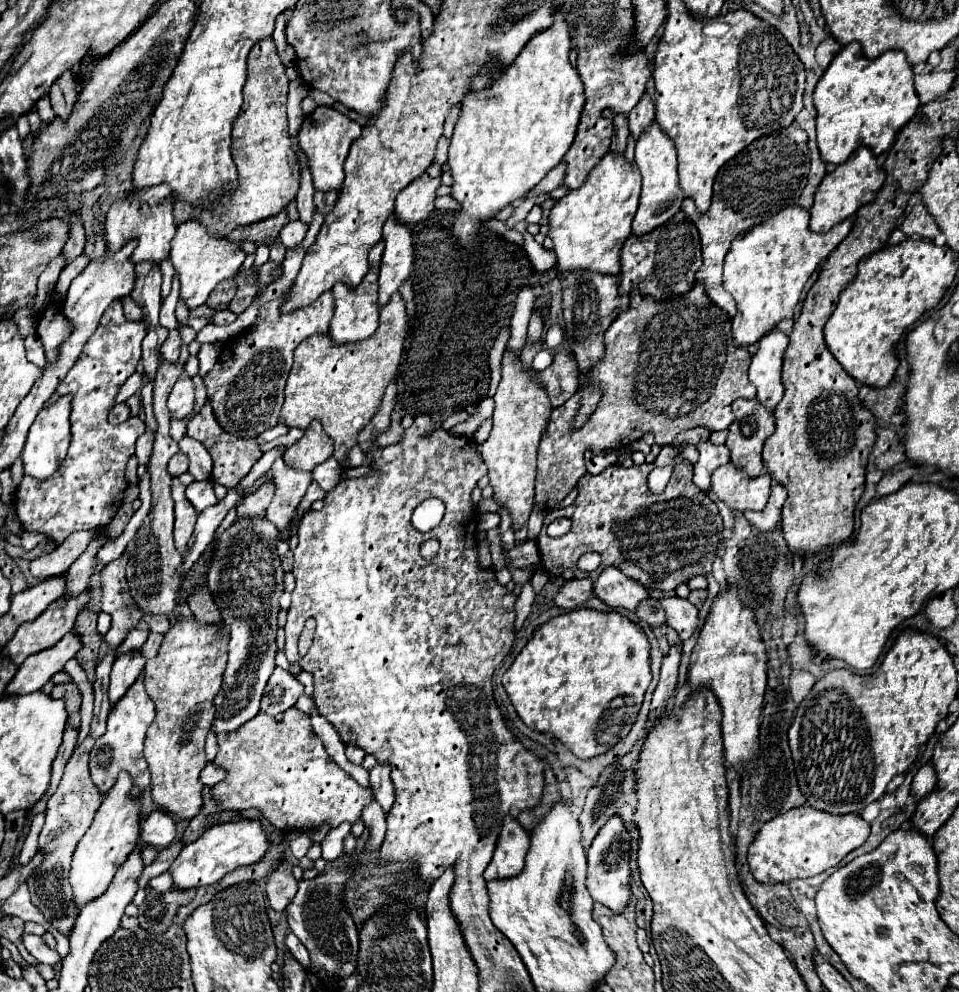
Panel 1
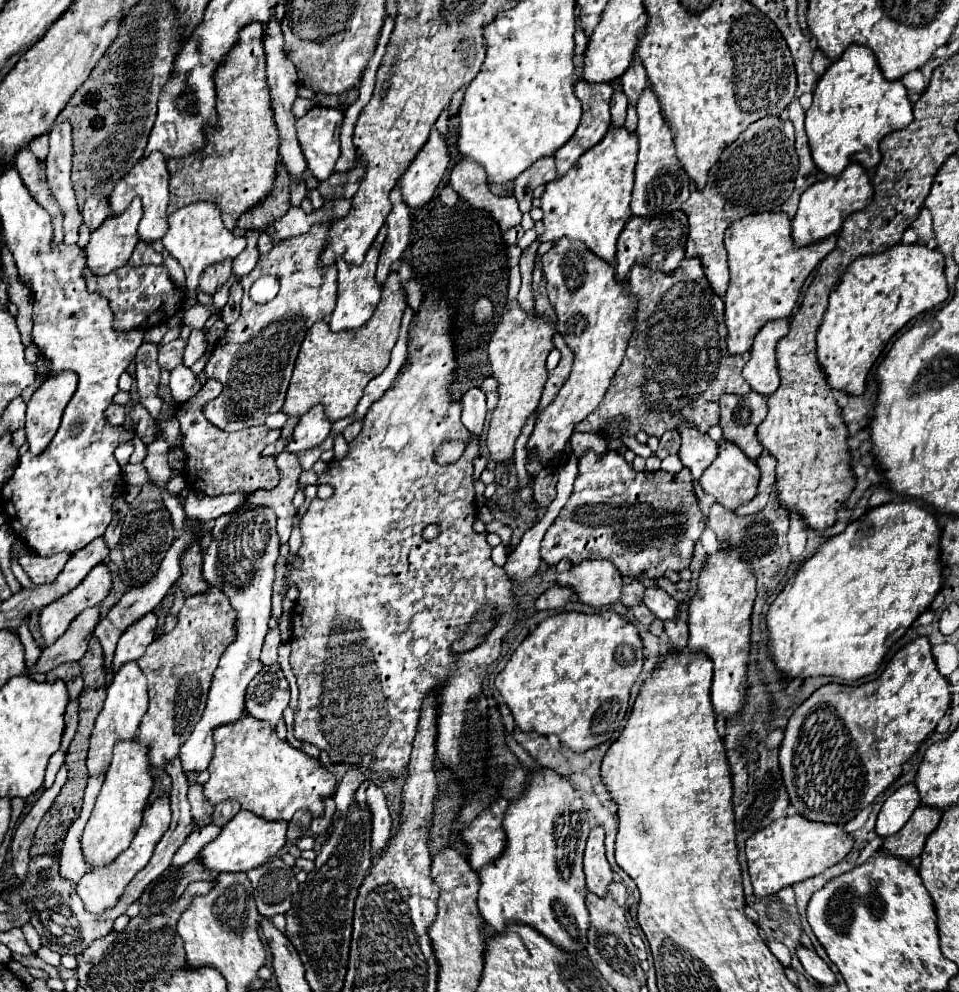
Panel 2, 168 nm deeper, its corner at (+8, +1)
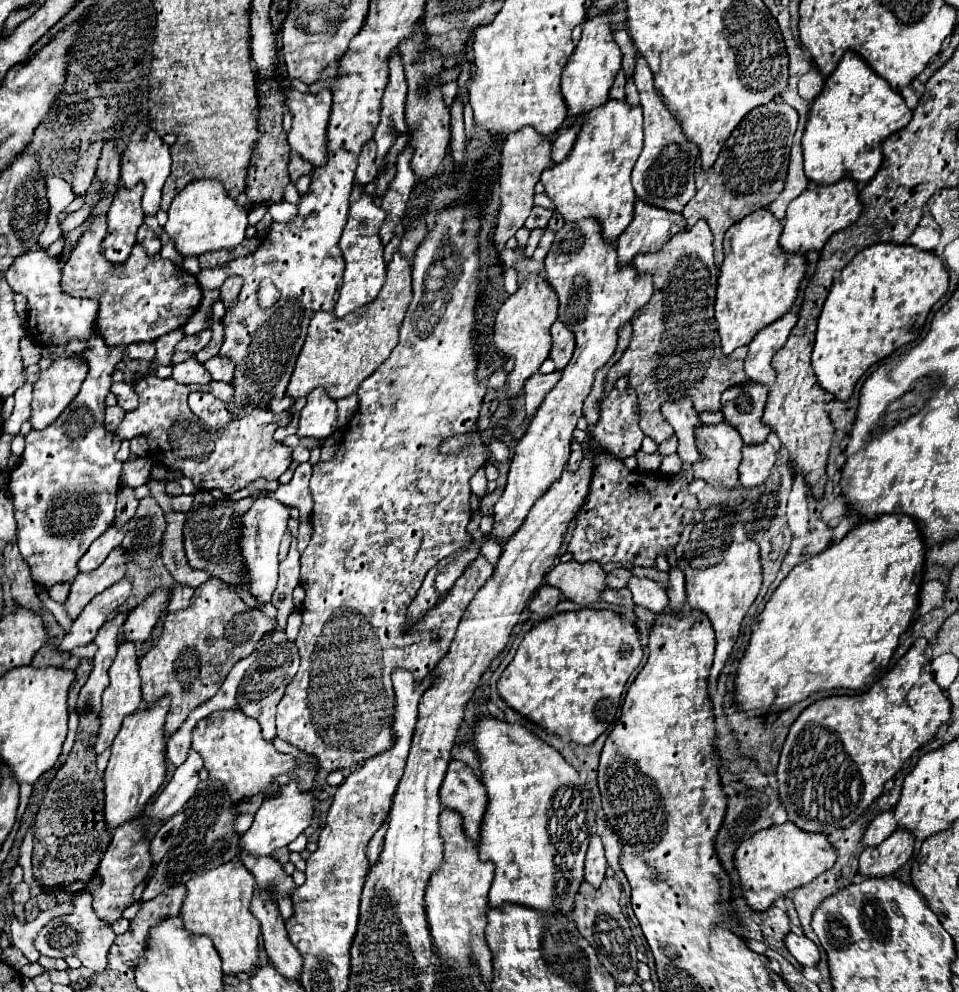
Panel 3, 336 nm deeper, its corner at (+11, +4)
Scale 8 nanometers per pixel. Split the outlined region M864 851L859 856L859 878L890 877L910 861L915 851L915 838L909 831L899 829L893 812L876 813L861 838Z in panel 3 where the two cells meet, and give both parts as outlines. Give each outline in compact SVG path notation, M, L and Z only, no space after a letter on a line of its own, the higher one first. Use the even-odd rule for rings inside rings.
M893 812L876 813L875 817L864 830L861 843L862 847L877 847L890 837L898 828Z
M897 828L877 845L866 847L859 856L859 878L890 877L910 861L915 851L915 838L909 831Z

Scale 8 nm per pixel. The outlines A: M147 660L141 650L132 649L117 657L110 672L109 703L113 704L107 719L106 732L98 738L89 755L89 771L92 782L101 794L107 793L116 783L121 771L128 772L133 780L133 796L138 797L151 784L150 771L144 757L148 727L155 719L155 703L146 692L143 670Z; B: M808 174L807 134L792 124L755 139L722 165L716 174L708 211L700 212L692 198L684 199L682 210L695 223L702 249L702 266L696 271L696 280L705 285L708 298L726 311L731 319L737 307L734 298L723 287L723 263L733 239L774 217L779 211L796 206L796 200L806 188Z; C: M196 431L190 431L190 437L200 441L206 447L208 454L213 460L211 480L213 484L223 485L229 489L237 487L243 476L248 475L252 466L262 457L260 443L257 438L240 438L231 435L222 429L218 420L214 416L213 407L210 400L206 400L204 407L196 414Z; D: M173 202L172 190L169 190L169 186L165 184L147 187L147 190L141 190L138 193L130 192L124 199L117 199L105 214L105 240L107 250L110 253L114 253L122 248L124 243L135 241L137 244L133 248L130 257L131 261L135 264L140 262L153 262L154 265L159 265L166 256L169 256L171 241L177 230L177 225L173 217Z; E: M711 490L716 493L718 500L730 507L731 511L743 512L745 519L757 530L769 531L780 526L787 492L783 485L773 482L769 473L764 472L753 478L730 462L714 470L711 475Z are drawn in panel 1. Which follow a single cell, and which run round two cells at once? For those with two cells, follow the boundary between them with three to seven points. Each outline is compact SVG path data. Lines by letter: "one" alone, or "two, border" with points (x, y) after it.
A: two, border (142, 674), (133, 681), (119, 700), (113, 704)
B: one
C: one
D: one
E: two, border (773, 482), (770, 485), (767, 503), (759, 510), (746, 509), (743, 512)

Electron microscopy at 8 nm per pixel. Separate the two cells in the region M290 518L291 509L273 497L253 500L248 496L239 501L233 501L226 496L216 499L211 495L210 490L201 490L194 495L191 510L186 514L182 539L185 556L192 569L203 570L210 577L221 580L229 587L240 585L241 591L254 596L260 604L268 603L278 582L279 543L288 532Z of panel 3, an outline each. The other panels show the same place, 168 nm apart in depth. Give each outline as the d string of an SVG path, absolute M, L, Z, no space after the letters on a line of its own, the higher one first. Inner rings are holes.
M201 490L194 495L191 510L186 514L182 539L185 556L192 569L203 570L229 587L240 585L241 591L249 593L249 596L252 596L250 577L241 553L240 539L243 516L253 504L254 500L249 496L239 501L226 496L216 499L210 490Z
M261 497L254 500L251 509L243 516L242 536L240 539L241 553L244 555L246 570L250 577L250 588L260 604L268 603L275 592L278 582L277 558L281 539L288 532L288 522L291 518L291 509L273 497Z

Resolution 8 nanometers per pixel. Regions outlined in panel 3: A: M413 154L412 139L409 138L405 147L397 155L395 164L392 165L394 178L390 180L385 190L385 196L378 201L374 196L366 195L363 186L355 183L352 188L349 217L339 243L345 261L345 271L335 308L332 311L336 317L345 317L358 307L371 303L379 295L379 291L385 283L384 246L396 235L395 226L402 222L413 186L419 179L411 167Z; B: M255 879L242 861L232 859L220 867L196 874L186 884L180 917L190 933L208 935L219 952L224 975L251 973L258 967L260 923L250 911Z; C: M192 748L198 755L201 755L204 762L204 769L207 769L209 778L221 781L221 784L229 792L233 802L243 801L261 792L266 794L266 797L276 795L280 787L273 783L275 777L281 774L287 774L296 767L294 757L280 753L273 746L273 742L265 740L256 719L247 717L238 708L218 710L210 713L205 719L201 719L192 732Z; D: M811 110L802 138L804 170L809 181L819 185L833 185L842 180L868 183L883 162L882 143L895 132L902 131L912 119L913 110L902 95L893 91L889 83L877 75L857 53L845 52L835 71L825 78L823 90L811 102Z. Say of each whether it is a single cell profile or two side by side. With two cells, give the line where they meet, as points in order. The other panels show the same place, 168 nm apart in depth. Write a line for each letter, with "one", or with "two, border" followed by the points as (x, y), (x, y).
A: two, border (378, 201), (385, 214), (378, 231), (380, 240), (384, 245)
B: one
C: one
D: one

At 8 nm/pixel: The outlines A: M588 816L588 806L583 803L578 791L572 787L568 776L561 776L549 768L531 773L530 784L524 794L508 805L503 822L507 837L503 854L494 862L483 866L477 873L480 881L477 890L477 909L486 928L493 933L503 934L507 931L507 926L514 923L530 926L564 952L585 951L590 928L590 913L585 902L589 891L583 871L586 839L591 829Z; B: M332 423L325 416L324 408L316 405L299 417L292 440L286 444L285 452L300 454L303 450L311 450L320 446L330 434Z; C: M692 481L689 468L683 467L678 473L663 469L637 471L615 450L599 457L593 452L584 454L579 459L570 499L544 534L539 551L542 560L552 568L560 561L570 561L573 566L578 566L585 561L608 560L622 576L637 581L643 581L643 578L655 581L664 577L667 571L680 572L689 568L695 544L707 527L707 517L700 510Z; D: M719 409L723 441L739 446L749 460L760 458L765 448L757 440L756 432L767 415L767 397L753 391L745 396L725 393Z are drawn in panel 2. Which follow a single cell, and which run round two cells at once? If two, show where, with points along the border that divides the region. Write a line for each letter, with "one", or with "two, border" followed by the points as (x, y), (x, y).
A: one
B: one
C: one
D: one

